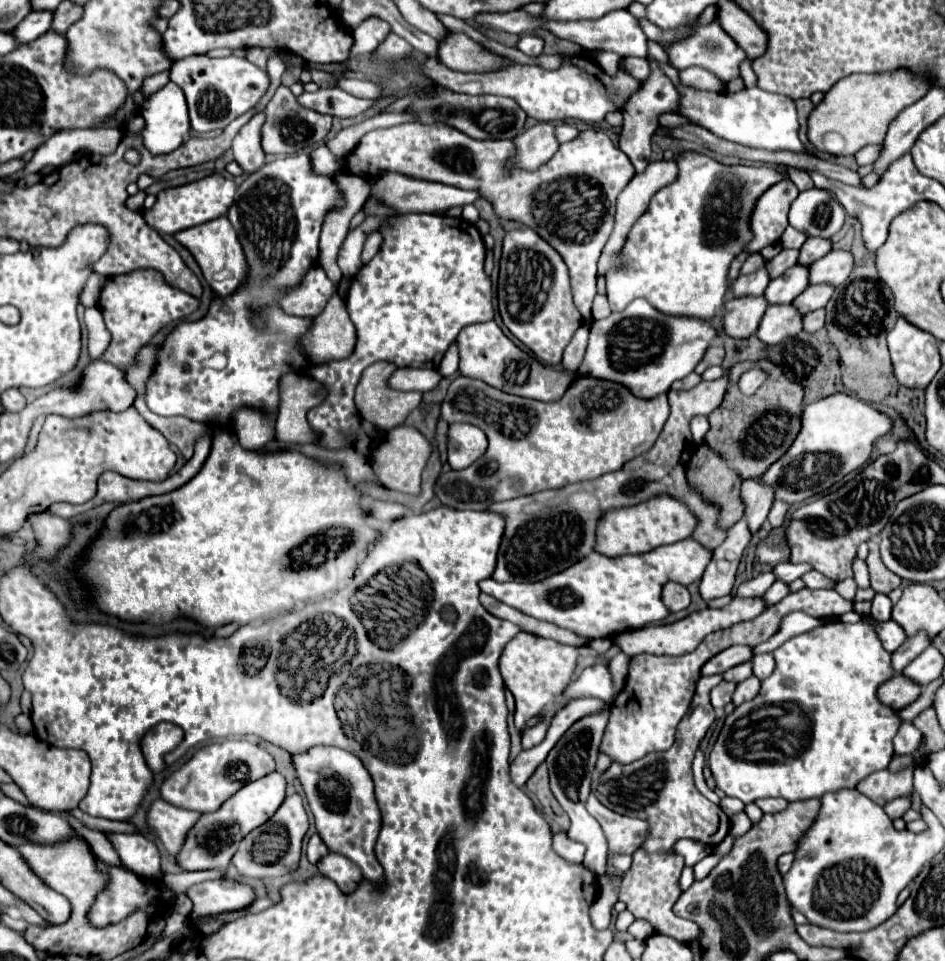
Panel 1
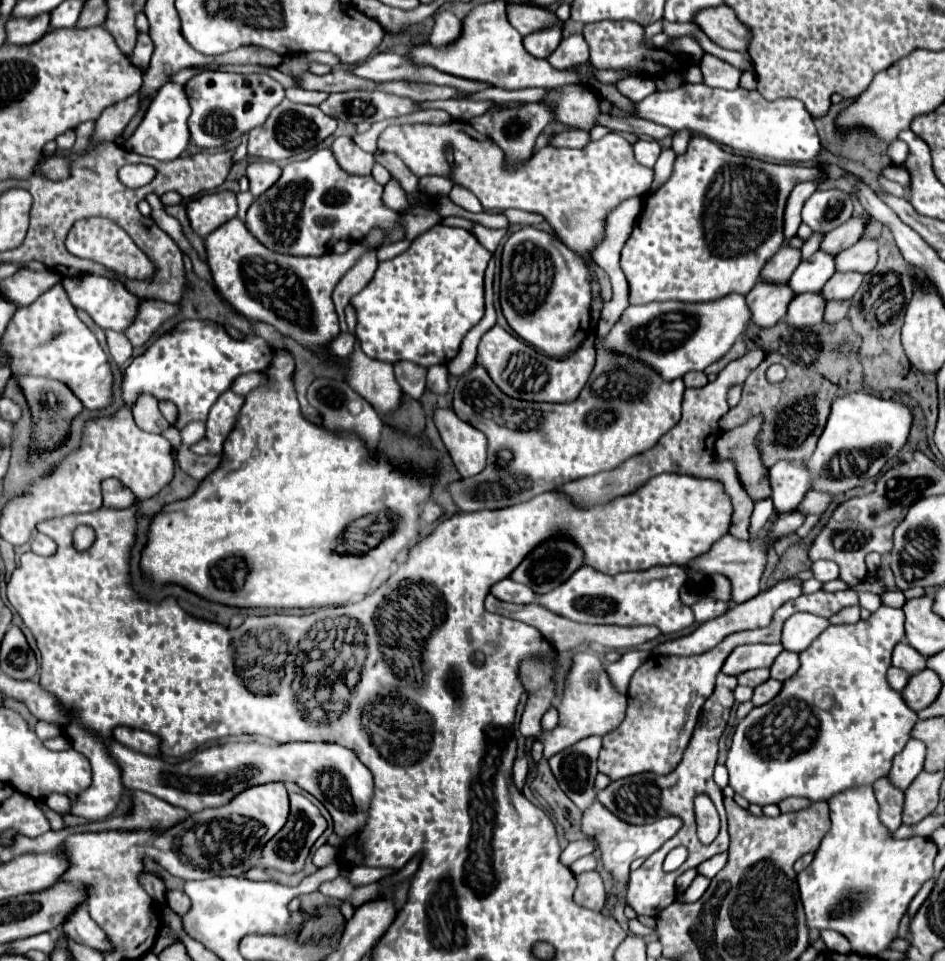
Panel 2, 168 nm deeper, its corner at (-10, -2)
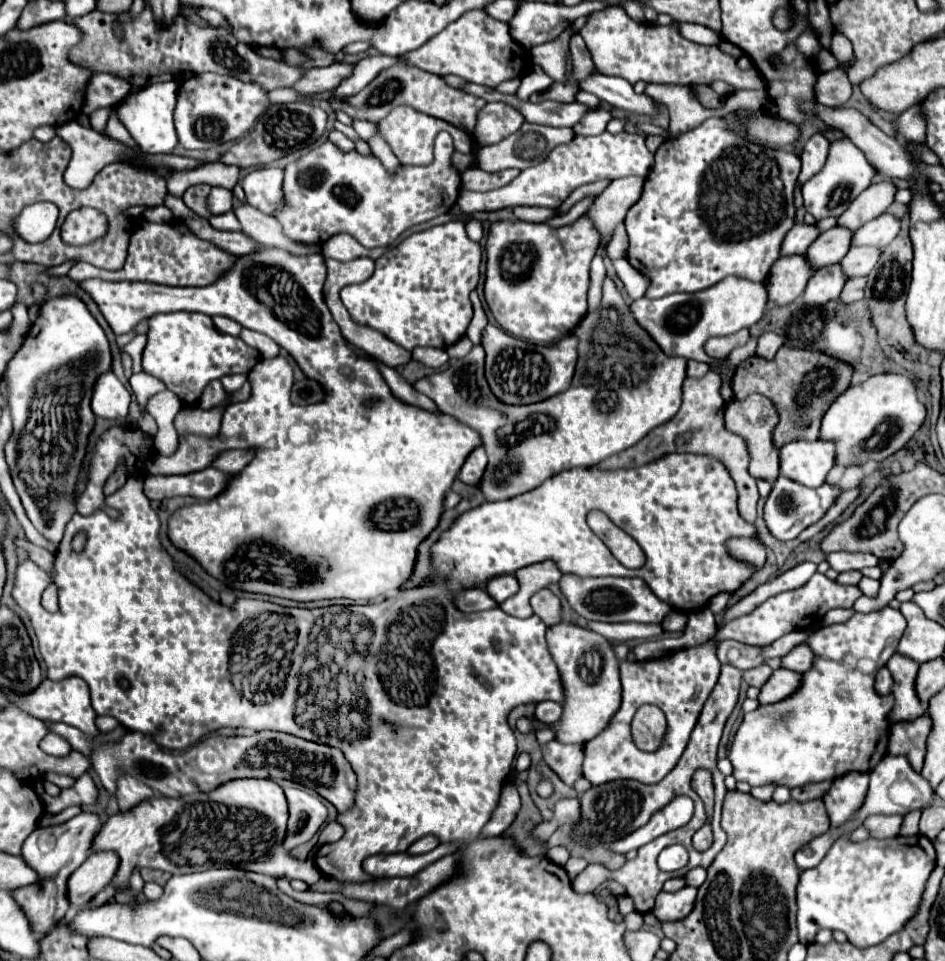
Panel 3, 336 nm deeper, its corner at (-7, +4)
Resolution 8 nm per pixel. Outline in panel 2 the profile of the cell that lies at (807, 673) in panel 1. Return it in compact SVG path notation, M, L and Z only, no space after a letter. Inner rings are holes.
M881 606L867 620L859 620L857 624L829 626L811 642L809 648L799 654L799 672L783 682L781 694L773 698L773 702L753 708L739 722L733 734L725 766L729 770L729 786L735 790L735 794L741 794L745 800L749 800L749 804L759 806L777 804L789 796L819 802L851 788L871 786L875 780L889 774L893 756L905 748L913 726L919 720L885 678L891 666L891 652L905 636L903 622L905 616L901 608ZM819 692L831 692L833 702L829 706L819 704Z

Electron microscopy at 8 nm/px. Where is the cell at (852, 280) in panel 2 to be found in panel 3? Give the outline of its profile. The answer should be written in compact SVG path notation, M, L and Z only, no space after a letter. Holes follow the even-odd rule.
M852 246L848 250L848 254L842 258L842 268L846 272L848 278L854 276L868 276L874 268L874 264L878 264L882 256L882 248L872 248L872 246Z

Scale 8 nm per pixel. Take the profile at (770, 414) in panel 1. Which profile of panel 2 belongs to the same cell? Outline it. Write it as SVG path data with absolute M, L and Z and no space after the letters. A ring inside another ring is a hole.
M771 352L749 374L749 378L743 384L741 402L719 420L719 428L723 432L727 432L731 428L743 426L747 422L747 418L751 418L751 416L763 416L763 426L757 434L757 450L761 454L763 466L769 468L779 460L805 462L813 454L815 444L825 428L829 408L835 398L835 390L837 390L837 386L833 386L829 380L825 380L821 374L813 372L811 368L793 364L785 356ZM775 362L785 366L787 378L779 384L769 384L765 380L765 370L769 368L769 364L775 364Z

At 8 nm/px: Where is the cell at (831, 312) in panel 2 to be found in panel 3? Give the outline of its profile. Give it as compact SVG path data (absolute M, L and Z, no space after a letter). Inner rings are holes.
M866 276L862 278L850 278L840 294L840 300L850 304L850 302L856 302L856 300L862 300L864 298L864 288L866 288Z

